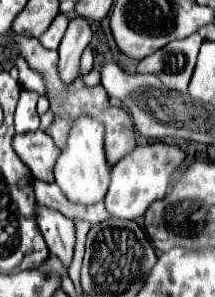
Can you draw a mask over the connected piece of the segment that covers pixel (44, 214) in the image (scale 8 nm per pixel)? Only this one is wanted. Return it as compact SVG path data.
M39 205L37 221L51 255L55 255L63 263L63 267L69 269L75 251L75 223L63 213L47 209L43 205Z

